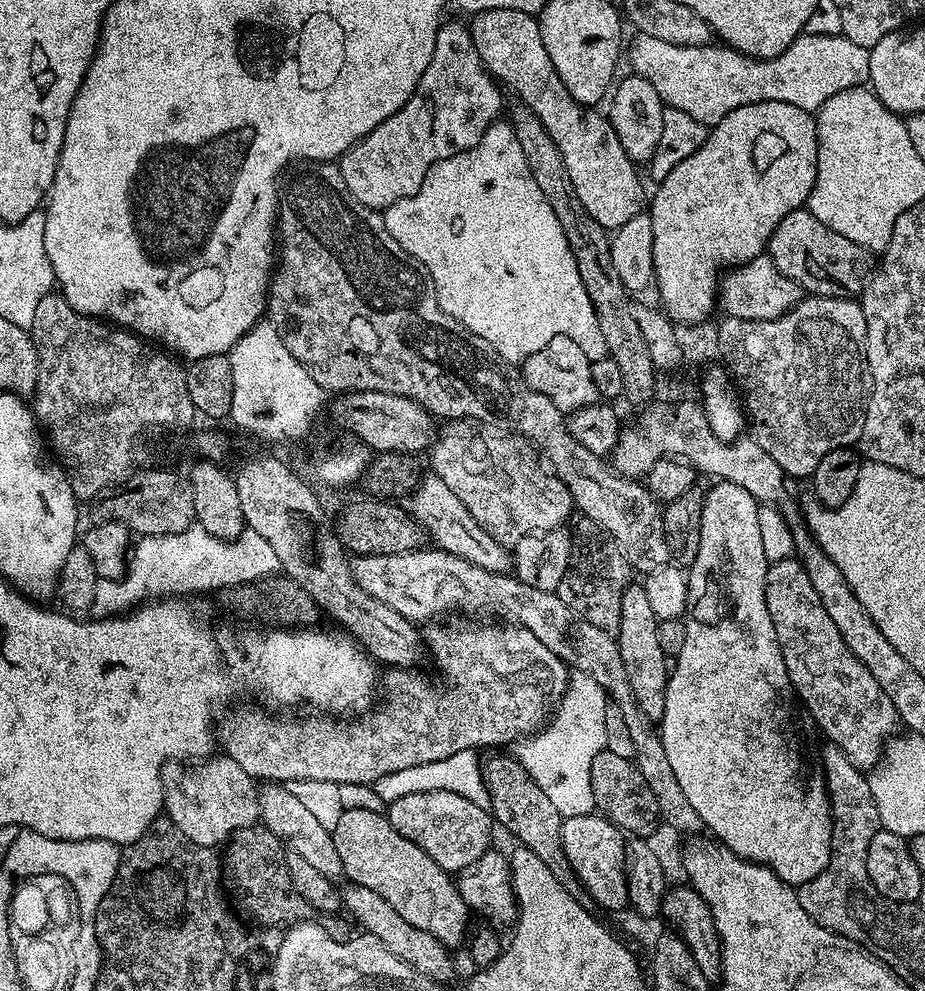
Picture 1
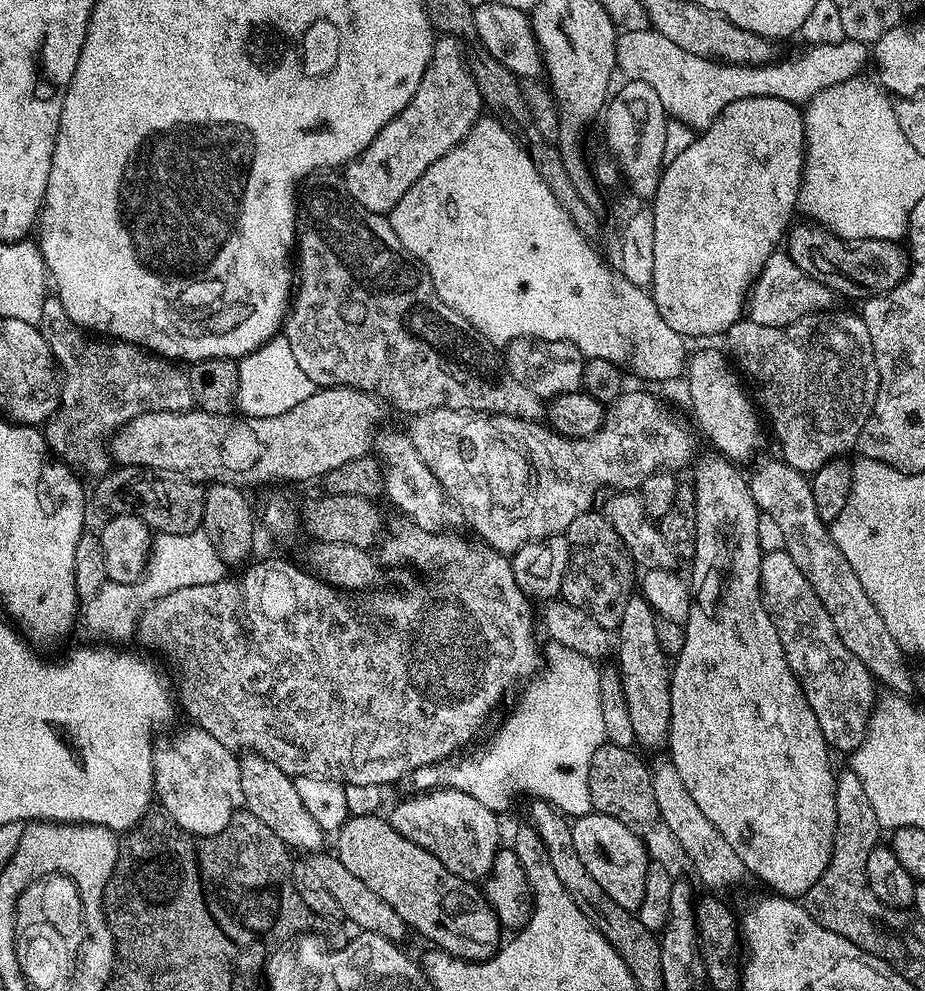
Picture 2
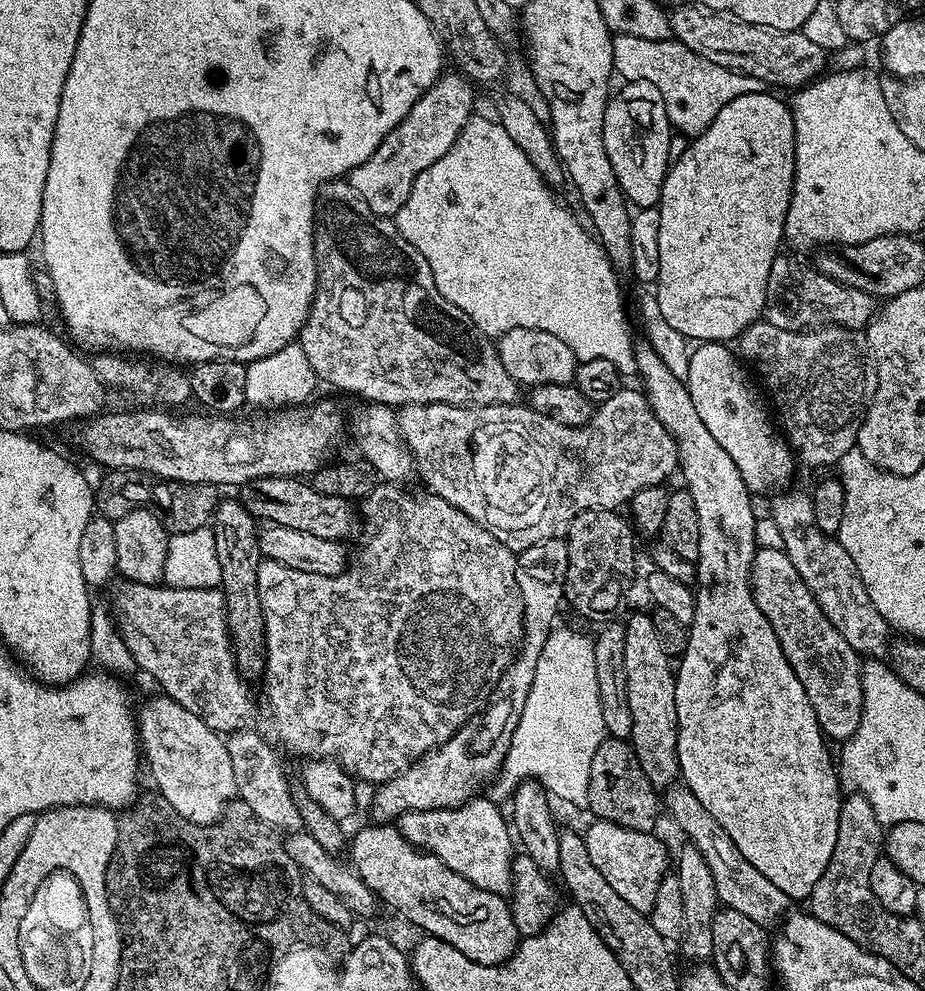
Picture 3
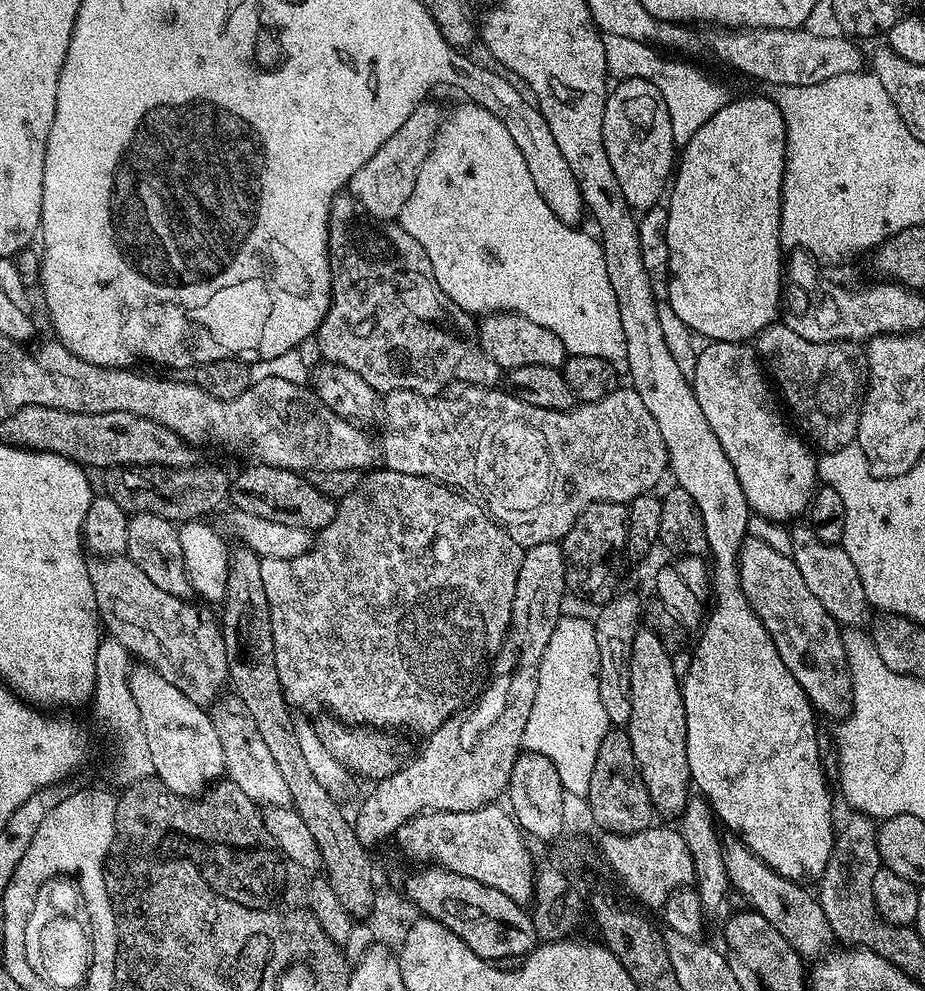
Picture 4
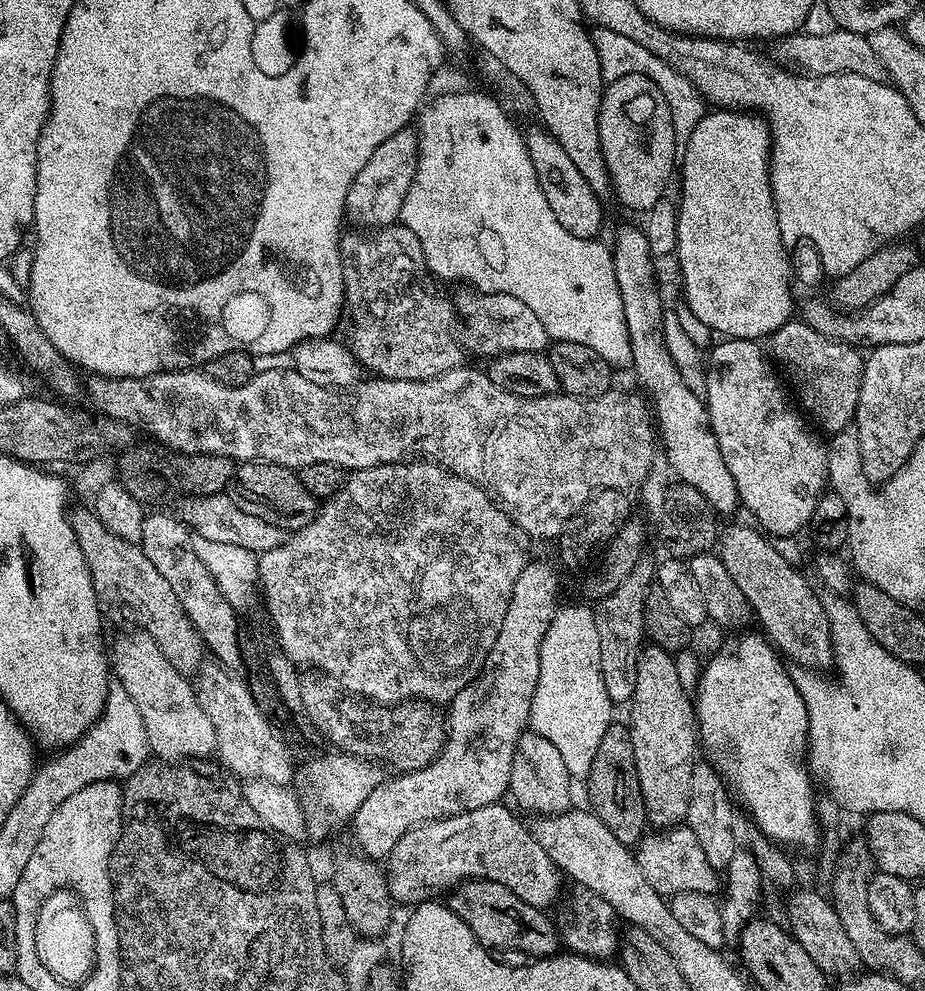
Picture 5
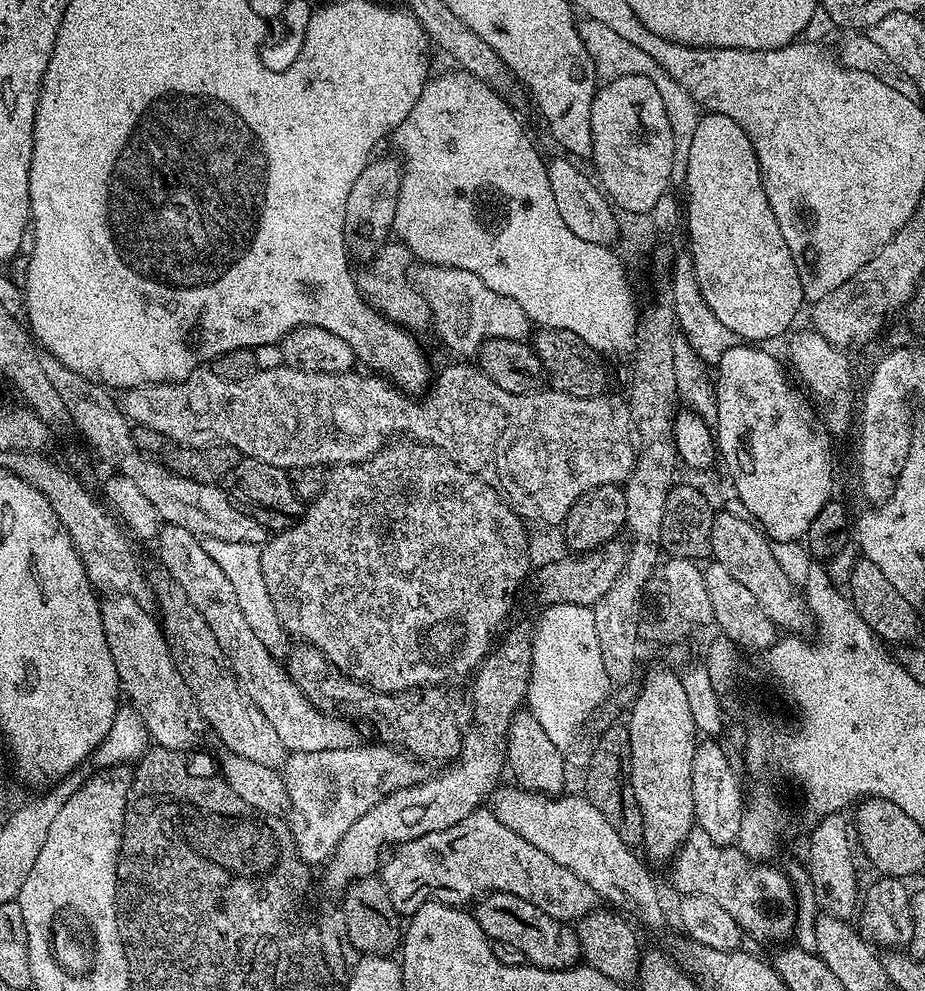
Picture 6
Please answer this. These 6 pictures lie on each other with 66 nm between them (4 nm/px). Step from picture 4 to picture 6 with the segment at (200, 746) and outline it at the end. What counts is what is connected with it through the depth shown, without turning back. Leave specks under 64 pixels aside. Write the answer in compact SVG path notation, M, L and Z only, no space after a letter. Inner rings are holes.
M112 594L109 597L100 605L100 616L123 695L132 699L129 700L130 707L142 718L149 736L155 733L156 739L162 740L162 744L169 748L191 749L206 725L182 674L176 668L161 621L153 613L152 617L136 601L135 595Z

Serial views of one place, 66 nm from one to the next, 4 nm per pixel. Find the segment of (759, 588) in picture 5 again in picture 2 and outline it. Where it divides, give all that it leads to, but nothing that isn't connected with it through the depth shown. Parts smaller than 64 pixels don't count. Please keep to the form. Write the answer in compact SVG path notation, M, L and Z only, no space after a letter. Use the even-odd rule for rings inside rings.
M786 551L764 552L760 557L760 596L766 606L766 614L770 614L770 622L774 622L774 630L778 630L778 638L782 638L782 650L786 650L786 662L790 662L790 670L796 681L806 694L806 702L810 702L810 710L814 710L814 718L818 718L818 726L822 726L822 734L826 738L829 749L845 754L856 751L868 733L868 723L878 703L878 685L872 676L842 646L842 638L838 638L838 630L834 630L834 622L830 622L830 614L826 614L826 606L818 602L818 594L814 594L814 586L806 582L802 570L794 566L794 558Z

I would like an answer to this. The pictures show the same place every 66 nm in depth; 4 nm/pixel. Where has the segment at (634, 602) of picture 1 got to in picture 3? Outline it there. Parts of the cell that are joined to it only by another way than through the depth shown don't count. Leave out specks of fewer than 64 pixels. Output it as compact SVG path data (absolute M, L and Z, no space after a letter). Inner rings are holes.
M636 612L629 620L623 621L624 641L626 642L626 694L630 698L630 714L634 718L634 726L630 743L646 778L650 778L652 787L666 790L677 783L680 767L678 766L678 714L674 706L674 686L676 674L673 661L662 648L658 630L655 629L653 617L647 612Z

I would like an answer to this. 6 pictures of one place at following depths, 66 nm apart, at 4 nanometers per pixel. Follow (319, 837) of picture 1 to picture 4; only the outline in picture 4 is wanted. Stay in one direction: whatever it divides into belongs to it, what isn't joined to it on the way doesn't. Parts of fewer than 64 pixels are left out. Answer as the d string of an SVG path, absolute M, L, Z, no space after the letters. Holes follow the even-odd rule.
M236 698L231 701L222 703L210 714L221 743L227 779L258 806L287 807L291 803L289 786L283 781L273 754L243 704Z

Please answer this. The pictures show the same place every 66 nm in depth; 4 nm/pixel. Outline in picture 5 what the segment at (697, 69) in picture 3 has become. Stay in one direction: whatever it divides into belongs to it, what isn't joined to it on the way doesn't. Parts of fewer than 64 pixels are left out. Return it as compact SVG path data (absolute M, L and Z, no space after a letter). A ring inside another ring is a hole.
M593 27L590 35L594 42L594 50L598 50L598 62L604 81L611 82L618 78L626 78L626 74L642 74L646 78L650 78L650 82L654 82L654 86L658 86L658 90L662 90L662 94L670 106L670 118L676 139L676 154L677 157L684 157L686 146L690 142L690 134L694 134L694 126L698 126L698 122L706 111L706 101L700 91L678 70L674 70L674 66L662 62L662 58L658 58L658 54L650 54L650 50L644 49L640 43L605 28Z

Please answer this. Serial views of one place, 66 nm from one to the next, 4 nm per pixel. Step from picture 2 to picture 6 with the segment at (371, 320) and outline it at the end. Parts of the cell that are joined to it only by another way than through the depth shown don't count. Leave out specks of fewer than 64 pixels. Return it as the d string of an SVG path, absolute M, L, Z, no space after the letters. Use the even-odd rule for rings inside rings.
M388 242L377 251L371 260L363 265L361 272L355 273L355 283L361 296L382 315L402 325L409 330L429 327L432 315L422 298L422 294L416 289L415 283L410 279L410 269L414 264L412 251L402 242Z

